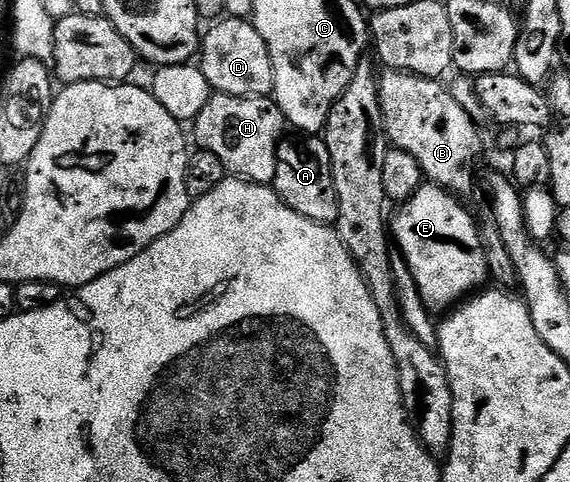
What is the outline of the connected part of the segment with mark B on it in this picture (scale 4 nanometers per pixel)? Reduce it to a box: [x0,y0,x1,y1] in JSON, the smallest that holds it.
[377,70,481,198]

